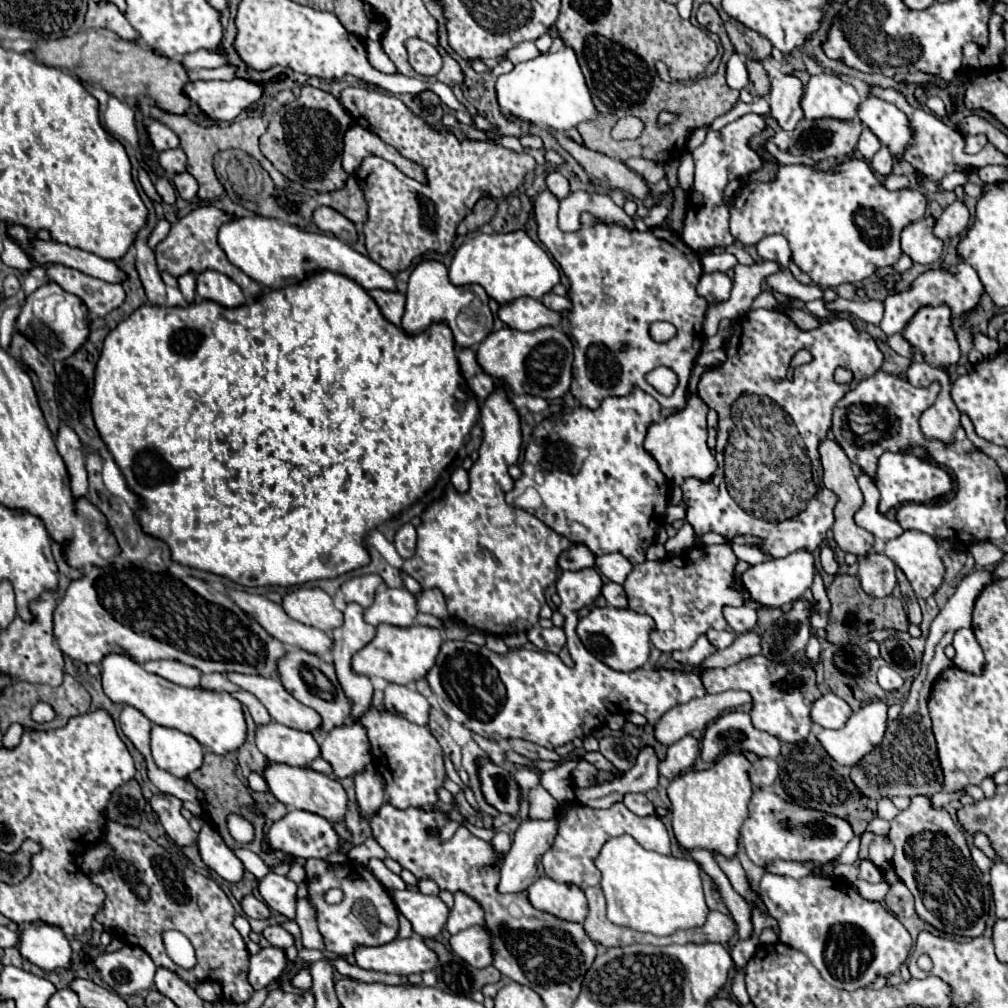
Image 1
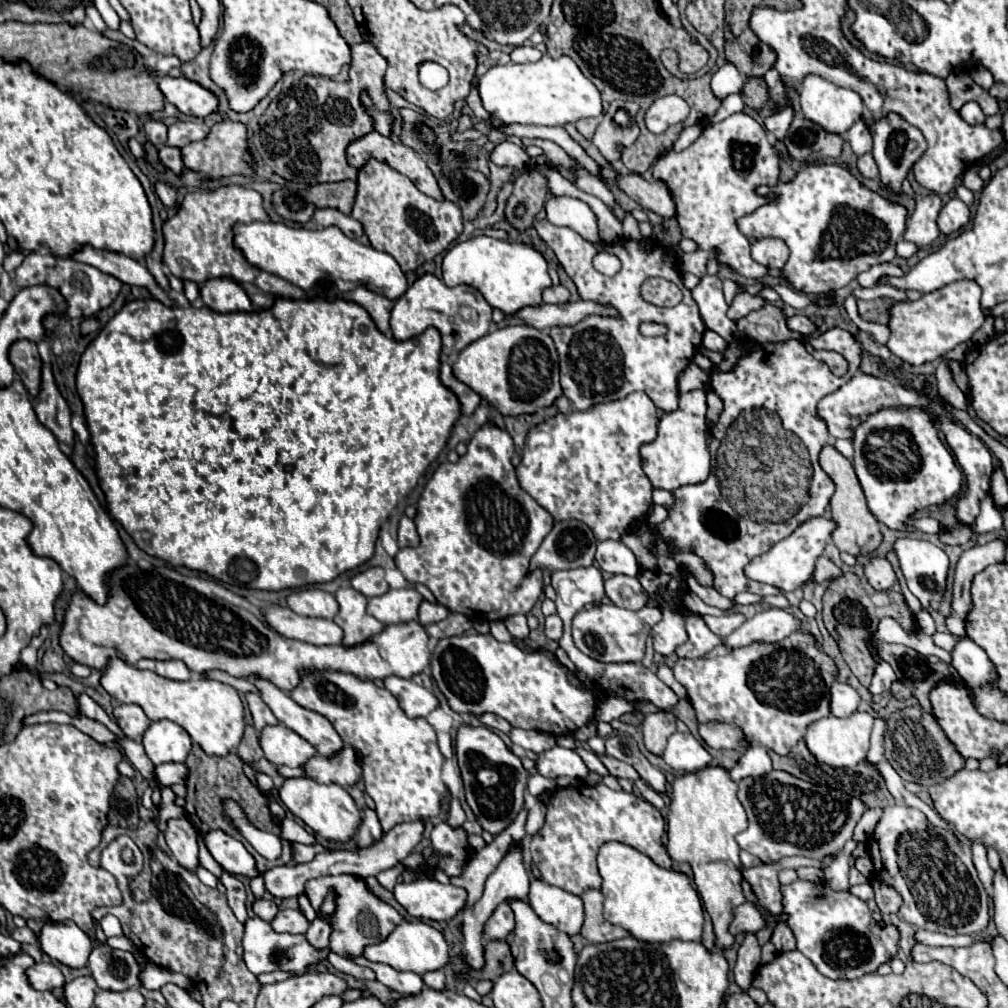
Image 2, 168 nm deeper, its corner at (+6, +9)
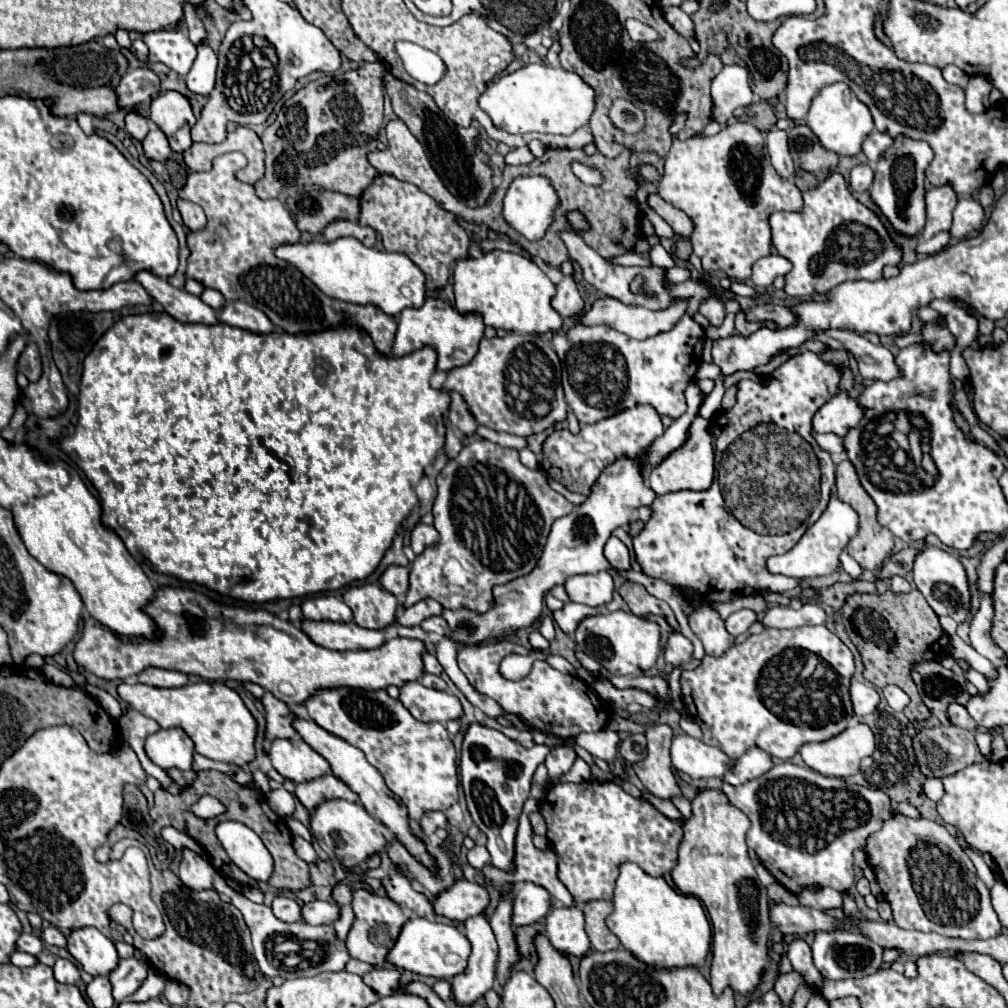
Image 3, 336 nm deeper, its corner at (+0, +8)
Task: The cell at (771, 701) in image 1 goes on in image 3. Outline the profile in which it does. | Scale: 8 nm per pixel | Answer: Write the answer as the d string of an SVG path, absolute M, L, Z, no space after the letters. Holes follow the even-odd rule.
M816 625L816 627L798 627L798 629L764 629L758 635L750 635L744 643L734 645L722 657L708 657L706 655L702 659L702 665L700 667L696 667L692 671L682 671L680 685L682 685L684 711L694 719L694 723L700 725L700 729L702 729L702 741L706 745L714 745L714 747L722 749L730 759L738 759L750 747L760 747L770 757L778 757L778 759L786 761L786 759L792 759L794 757L794 753L800 749L800 745L828 741L828 739L840 735L848 727L848 723L850 723L850 719L854 715L852 701L850 701L850 679L852 679L852 675L854 675L854 655L850 651L850 647L844 645L840 641L840 637L836 633L832 633L828 627Z

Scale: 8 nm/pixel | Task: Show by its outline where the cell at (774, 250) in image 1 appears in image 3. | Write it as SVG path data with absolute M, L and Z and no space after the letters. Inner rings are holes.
M772 253L772 255L762 257L760 261L754 263L750 279L752 279L752 283L756 287L770 287L772 281L774 281L774 277L786 275L790 269L792 269L792 263L788 259Z

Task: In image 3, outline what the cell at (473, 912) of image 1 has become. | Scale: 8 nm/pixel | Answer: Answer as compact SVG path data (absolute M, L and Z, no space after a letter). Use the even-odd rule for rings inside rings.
M530 797L526 803L524 803L524 811L522 811L522 815L520 815L520 825L518 825L518 833L516 833L516 873L512 875L512 877L508 877L508 873L496 873L496 869L492 869L492 865L486 865L484 869L482 869L482 873L484 873L484 877L492 883L492 885L496 885L496 883L500 883L500 885L508 885L508 883L522 883L522 881L530 881L530 883L534 883L534 885L540 885L540 887L544 887L546 891L550 891L550 895L558 901L558 903L562 903L562 905L574 905L574 899L572 899L572 895L570 895L570 891L564 887L564 883L558 879L558 857L556 857L556 853L552 851L552 849L548 849L548 851L540 851L540 849L536 849L534 845L532 845L532 827L530 827L530 821L528 821L528 813L532 813L532 811L538 811L538 799L534 799L534 797Z

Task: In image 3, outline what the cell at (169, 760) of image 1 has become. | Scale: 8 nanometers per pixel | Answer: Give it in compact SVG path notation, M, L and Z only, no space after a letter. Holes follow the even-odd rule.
M160 729L146 739L146 755L162 769L192 769L194 745L182 729Z

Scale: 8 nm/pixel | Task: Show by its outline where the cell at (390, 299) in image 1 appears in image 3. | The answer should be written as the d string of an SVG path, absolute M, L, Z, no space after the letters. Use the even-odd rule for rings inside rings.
M240 153L222 155L214 161L212 171L190 173L186 185L180 189L180 199L200 205L208 215L206 229L188 235L188 247L192 253L186 275L200 281L204 287L218 289L226 301L246 301L264 311L276 327L290 335L322 333L336 325L358 327L372 337L380 355L390 357L396 333L394 317L384 317L384 313L372 305L348 305L324 295L294 265L274 255L276 247L298 243L302 231L278 199L262 201L256 197L252 185L236 181L236 171L244 165L246 157ZM244 275L246 287L240 281Z

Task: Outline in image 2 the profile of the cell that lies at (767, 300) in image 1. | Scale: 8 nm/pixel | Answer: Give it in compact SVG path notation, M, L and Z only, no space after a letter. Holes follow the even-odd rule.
M740 292L740 294L734 296L732 306L728 308L728 318L734 320L734 322L738 322L738 320L746 318L750 312L760 310L760 308L764 306L764 302L766 302L766 300L760 298L760 296L752 296L752 294L748 294L748 292Z

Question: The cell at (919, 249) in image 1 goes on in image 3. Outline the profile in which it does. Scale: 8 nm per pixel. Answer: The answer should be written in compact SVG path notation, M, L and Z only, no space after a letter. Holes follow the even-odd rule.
M950 183L940 185L940 187L932 187L926 193L926 211L928 211L928 221L926 227L922 231L924 239L934 237L940 231L948 231L952 225L952 211L956 207L958 195L952 189Z

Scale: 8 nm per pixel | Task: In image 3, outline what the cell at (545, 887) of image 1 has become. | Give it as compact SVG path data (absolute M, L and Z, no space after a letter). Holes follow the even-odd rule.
M552 905L552 911L546 917L546 937L562 955L584 957L590 951L590 939L584 931L584 915L576 905Z

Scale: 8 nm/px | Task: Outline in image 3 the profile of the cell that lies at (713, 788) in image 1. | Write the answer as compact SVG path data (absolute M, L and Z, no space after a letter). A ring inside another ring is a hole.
M702 789L694 801L692 801L692 811L694 815L684 823L684 839L680 843L678 851L678 865L672 869L672 881L674 887L682 895L696 897L708 911L710 921L712 921L712 991L714 995L720 995L726 987L730 987L734 993L740 995L750 995L758 989L762 975L772 961L770 957L770 935L772 935L772 921L768 913L768 895L766 889L762 887L754 865L748 857L748 847L746 847L746 831L750 829L748 817L728 805L728 799L720 791L712 789Z

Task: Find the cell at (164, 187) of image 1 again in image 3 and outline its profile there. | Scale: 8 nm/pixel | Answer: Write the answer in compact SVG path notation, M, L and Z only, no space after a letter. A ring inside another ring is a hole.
M178 199L178 211L182 213L182 219L188 231L202 231L206 227L206 215L196 203Z

